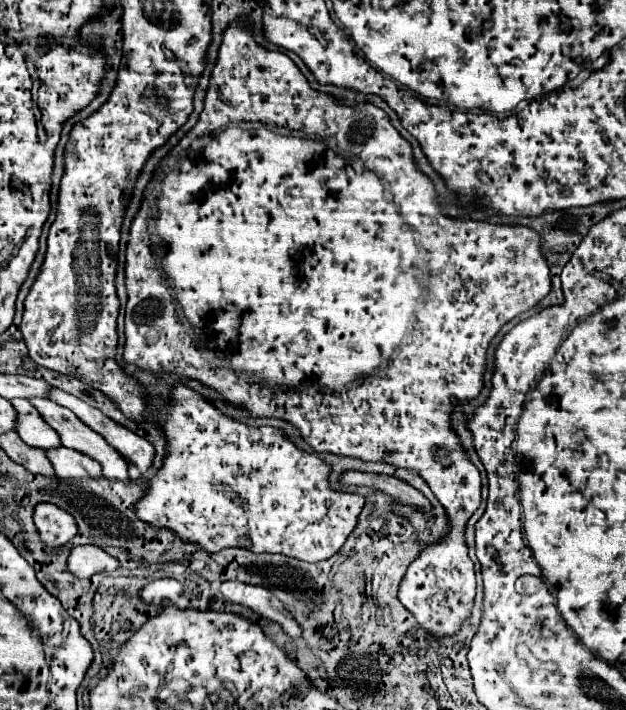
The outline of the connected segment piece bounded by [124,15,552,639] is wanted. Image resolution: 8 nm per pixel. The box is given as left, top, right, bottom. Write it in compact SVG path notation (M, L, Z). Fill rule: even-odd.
M242 15L242 17L236 17L226 29L224 29L224 33L222 33L222 43L220 43L220 51L218 51L218 59L216 59L216 63L214 63L214 69L212 69L212 75L210 75L210 85L208 85L208 89L206 89L206 97L204 97L204 111L200 113L200 119L198 119L198 123L192 127L192 129L186 133L186 135L180 140L179 146L190 146L192 140L196 137L196 135L204 135L204 133L212 133L210 137L208 137L208 141L204 143L204 147L200 149L200 151L194 151L192 155L188 155L188 151L186 149L173 150L171 154L173 157L176 157L176 161L170 165L170 171L164 175L164 179L160 181L160 197L157 197L157 181L155 180L155 176L152 178L153 184L148 184L146 188L146 198L156 198L156 207L158 207L158 217L156 217L156 235L162 239L162 251L156 251L158 255L158 265L162 265L160 269L162 269L162 273L166 275L166 277L162 277L162 273L158 273L158 265L156 265L156 261L154 261L153 255L153 245L150 243L154 243L149 234L148 234L148 223L149 217L147 210L139 211L135 218L132 221L129 233L129 241L126 247L126 262L125 262L125 273L126 273L126 289L128 289L128 305L126 305L126 343L124 343L124 363L130 363L130 365L136 365L138 369L142 369L142 371L154 371L154 373L176 373L176 375L182 375L182 377L190 377L190 379L196 379L196 381L200 381L204 387L210 387L210 389L214 389L218 395L222 395L224 397L224 401L228 403L228 405L232 405L232 407L236 407L236 409L242 409L242 411L246 411L250 417L278 417L278 419L284 419L284 421L288 421L290 425L294 425L298 431L300 431L300 435L302 435L302 439L314 449L314 451L320 451L320 453L334 453L334 455L340 455L340 457L354 457L354 459L362 459L362 461L378 461L378 463L388 463L388 465L394 465L394 467L400 467L400 469L410 469L410 471L414 471L414 473L418 473L426 483L428 483L428 487L432 489L432 493L436 495L436 499L444 505L444 509L446 509L446 515L448 515L448 519L450 519L450 535L444 539L444 541L440 541L440 543L436 543L436 545L432 545L432 547L428 547L428 549L424 549L422 553L420 553L420 557L408 567L408 571L406 571L406 575L404 575L404 579L402 579L402 583L400 583L400 593L398 593L398 599L400 599L400 603L416 617L416 621L418 621L418 625L422 627L422 629L426 629L428 631L428 635L432 635L432 637L436 637L436 639L442 639L442 637L452 637L454 633L458 633L460 631L460 627L470 619L470 615L472 615L472 607L474 607L474 593L476 593L476 575L474 575L474 563L470 561L470 557L468 557L468 549L466 549L466 543L464 543L464 525L466 525L466 521L472 517L472 513L478 509L478 505L480 505L480 471L474 467L474 463L470 461L470 457L468 457L468 453L466 453L466 449L462 447L462 443L460 443L460 437L456 435L456 431L452 429L452 423L450 423L450 415L452 415L452 409L454 409L454 401L472 401L472 399L476 399L478 395L480 395L480 391L484 389L484 373L486 373L486 351L488 351L488 345L490 345L490 341L496 337L496 333L508 323L508 321L512 321L514 317L518 317L520 313L524 313L524 311L530 311L530 309L534 309L548 293L550 293L550 289L552 289L552 281L550 281L550 267L548 267L548 263L546 263L546 257L544 257L544 253L542 253L542 243L544 243L544 239L542 239L542 235L538 233L538 231L534 231L534 229L530 229L530 227L526 227L526 225L496 225L496 223L488 223L488 221L474 221L474 219L452 219L452 217L448 217L448 215L444 215L442 213L442 207L440 207L440 203L438 203L438 193L436 193L436 187L434 187L434 183L432 183L432 179L428 177L428 175L424 175L418 167L416 167L416 163L414 163L414 155L412 155L412 145L392 127L392 123L390 123L390 117L382 111L382 109L378 109L378 107L374 107L372 103L364 103L364 107L362 109L354 109L354 107L350 107L350 105L342 105L336 97L332 97L332 95L328 95L328 93L320 93L320 91L314 91L312 87L310 87L310 83L308 83L308 79L302 75L302 71L296 67L296 63L288 57L288 55L284 55L284 53L280 53L280 51L268 51L268 49L264 49L262 45L258 45L256 43L256 39L254 39L254 35L252 35L252 25L250 25L250 21L248 21L248 17L246 15ZM248 121L278 121L278 125L290 125L290 129L298 129L300 133L306 133L308 137L334 137L336 139L336 143L338 143L338 147L342 149L342 153L354 153L354 157L362 157L362 163L366 165L362 165L360 161L352 161L348 155L340 155L340 149L336 147L336 143L334 143L334 139L308 139L308 137L298 137L298 135L282 135L282 133L278 133L278 131L274 131L272 127L268 127L268 125L260 125L260 127L250 127L250 129L242 129L240 125L230 125L230 124L239 124L241 122Z

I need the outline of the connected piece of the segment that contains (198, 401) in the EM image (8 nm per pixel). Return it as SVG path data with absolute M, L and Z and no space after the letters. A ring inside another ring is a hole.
M184 385L174 387L170 409L162 411L158 423L168 439L168 455L158 475L152 477L146 497L138 501L136 513L142 521L174 529L184 541L194 541L208 553L224 547L246 547L254 553L280 553L310 563L338 553L356 527L364 497L332 491L328 487L330 467L292 443L278 443L278 429L242 425L216 411L206 415L204 397Z

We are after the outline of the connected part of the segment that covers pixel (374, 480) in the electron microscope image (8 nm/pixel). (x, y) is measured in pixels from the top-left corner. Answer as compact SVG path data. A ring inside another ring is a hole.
M344 471L340 475L342 485L358 485L358 487L372 487L376 491L382 491L392 497L392 501L410 505L420 511L430 511L432 505L418 489L408 485L406 481L400 481L390 475L378 475L378 473L362 473L362 471Z

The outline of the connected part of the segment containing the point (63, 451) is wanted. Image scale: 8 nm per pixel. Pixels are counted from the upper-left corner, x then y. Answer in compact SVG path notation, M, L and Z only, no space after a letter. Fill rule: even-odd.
M56 447L46 451L50 463L56 469L56 475L60 479L86 479L86 477L102 477L102 467L86 457L84 453L78 453L68 447Z

